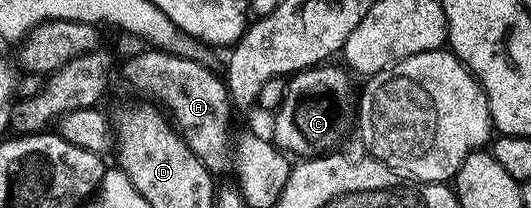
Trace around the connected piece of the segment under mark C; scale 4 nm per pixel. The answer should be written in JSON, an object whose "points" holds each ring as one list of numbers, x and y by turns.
{"points":[[330,62,289,77,287,84,290,85,274,120,272,139,291,157,313,158,333,153,337,149,334,147,354,128,354,112,356,116,360,108,356,92,354,96,355,77,345,67,336,65]]}

